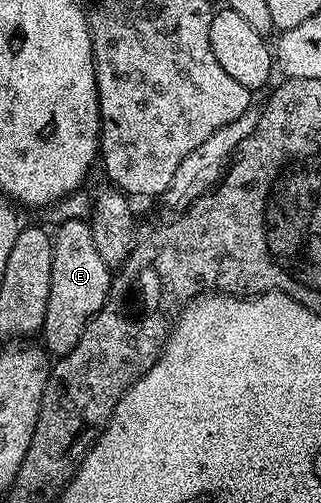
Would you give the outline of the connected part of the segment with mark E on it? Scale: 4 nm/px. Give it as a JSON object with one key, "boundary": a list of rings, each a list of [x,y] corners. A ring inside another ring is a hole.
{"boundary":[[[74,218],[58,223],[56,230],[59,231],[54,231],[53,234],[53,272],[41,342],[52,355],[62,356],[68,354],[81,340],[85,328],[91,323],[91,318],[105,304],[111,291],[113,270],[97,253],[90,221]]]}

